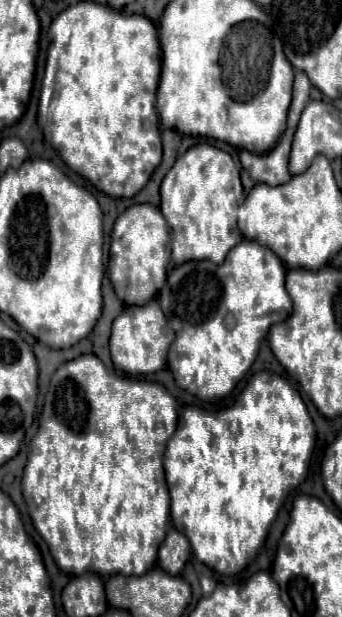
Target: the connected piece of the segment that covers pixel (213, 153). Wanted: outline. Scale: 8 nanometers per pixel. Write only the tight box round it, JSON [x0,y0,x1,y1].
[161,144,245,264]

